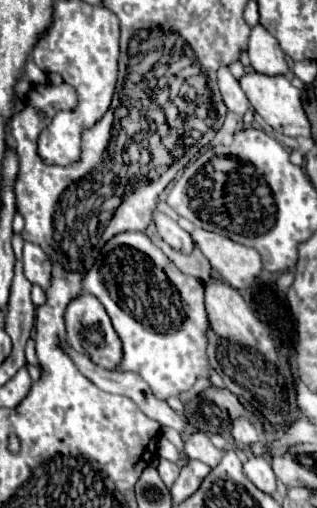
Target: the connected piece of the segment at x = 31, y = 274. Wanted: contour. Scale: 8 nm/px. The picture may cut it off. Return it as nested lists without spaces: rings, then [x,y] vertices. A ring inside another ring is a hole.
[[[25,242],[21,262],[23,262],[23,274],[31,284],[39,284],[43,290],[51,284],[51,262],[41,246]]]

